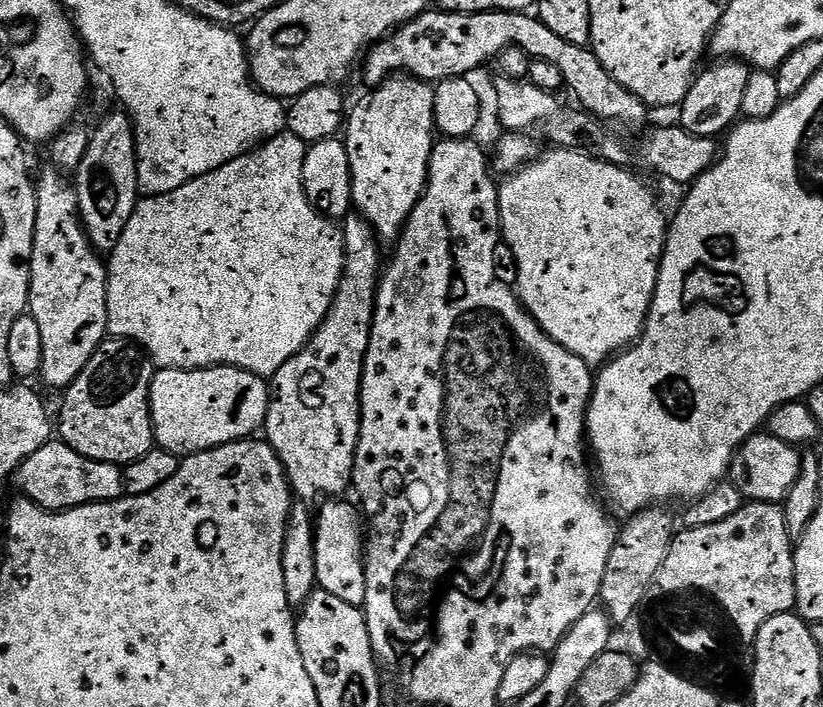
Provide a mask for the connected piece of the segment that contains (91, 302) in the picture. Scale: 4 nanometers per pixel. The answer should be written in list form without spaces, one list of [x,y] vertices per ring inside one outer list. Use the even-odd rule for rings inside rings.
[[[55,170],[41,178],[36,190],[36,225],[34,226],[34,246],[32,247],[32,277],[28,307],[38,330],[42,334],[42,366],[39,379],[44,379],[48,388],[63,390],[72,385],[74,378],[82,374],[86,362],[100,348],[108,336],[108,269],[101,259],[80,223],[80,211],[76,205],[73,185],[68,184],[63,175]]]

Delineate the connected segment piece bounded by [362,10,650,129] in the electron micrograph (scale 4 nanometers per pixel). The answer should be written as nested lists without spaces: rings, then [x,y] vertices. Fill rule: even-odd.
[[[443,10],[423,12],[421,16],[416,16],[411,22],[402,25],[395,32],[385,36],[384,39],[377,40],[371,48],[367,49],[362,60],[364,80],[368,86],[379,86],[397,74],[417,76],[419,80],[429,82],[449,80],[452,76],[468,78],[473,75],[471,72],[478,71],[487,60],[495,61],[507,48],[515,47],[521,48],[533,60],[545,60],[550,62],[550,66],[558,66],[558,70],[562,70],[562,78],[567,91],[570,90],[576,95],[577,101],[575,100],[575,103],[583,111],[596,117],[597,120],[607,122],[609,125],[621,124],[624,128],[641,127],[640,129],[643,129],[645,127],[644,119],[650,115],[648,105],[640,101],[634,94],[630,94],[630,90],[626,90],[626,86],[622,86],[622,82],[618,82],[608,73],[606,66],[602,66],[602,62],[598,62],[591,47],[574,46],[574,42],[566,42],[564,39],[558,38],[558,34],[552,33],[541,22],[539,15],[528,12],[475,12],[474,14]]]

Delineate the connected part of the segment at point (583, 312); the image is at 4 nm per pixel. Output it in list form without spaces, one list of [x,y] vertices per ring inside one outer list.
[[[557,147],[548,150],[531,164],[525,164],[518,172],[513,172],[507,177],[508,180],[499,185],[500,189],[500,227],[502,229],[502,240],[505,245],[512,247],[512,256],[516,259],[516,284],[520,302],[524,309],[566,350],[570,350],[582,362],[589,366],[603,366],[613,356],[624,351],[625,348],[636,343],[640,333],[644,331],[644,324],[648,320],[648,311],[654,298],[654,290],[658,282],[658,270],[660,259],[664,253],[664,242],[668,234],[669,221],[664,220],[660,208],[656,205],[656,196],[635,176],[627,172],[627,167],[619,164],[609,164],[607,160],[599,159],[591,154],[585,154],[579,150],[569,150]]]

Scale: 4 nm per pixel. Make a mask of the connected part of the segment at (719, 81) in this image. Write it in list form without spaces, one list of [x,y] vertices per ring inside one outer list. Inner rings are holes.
[[[724,58],[712,63],[716,64],[710,65],[708,69],[705,67],[697,75],[686,98],[678,106],[678,113],[680,112],[678,124],[690,134],[716,138],[719,137],[719,132],[727,133],[741,119],[742,98],[753,69],[743,60],[735,58]]]

